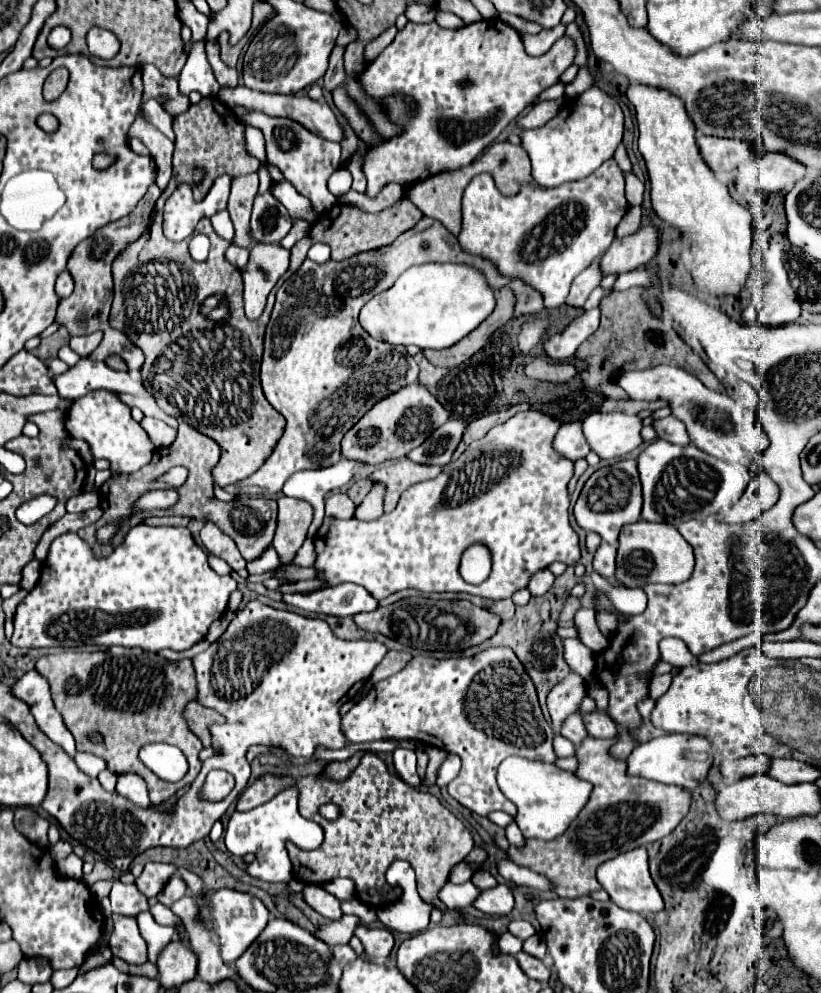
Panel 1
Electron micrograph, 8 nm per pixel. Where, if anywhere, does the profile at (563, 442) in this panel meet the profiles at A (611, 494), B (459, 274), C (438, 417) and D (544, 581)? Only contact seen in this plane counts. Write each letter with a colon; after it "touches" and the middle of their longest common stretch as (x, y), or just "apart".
A: apart
B: apart
C: apart
D: apart

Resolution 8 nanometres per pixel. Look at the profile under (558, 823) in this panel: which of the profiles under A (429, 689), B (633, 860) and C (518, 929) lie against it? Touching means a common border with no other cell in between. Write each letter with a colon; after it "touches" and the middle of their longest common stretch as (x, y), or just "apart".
A: touches (496, 777)
B: apart
C: apart

